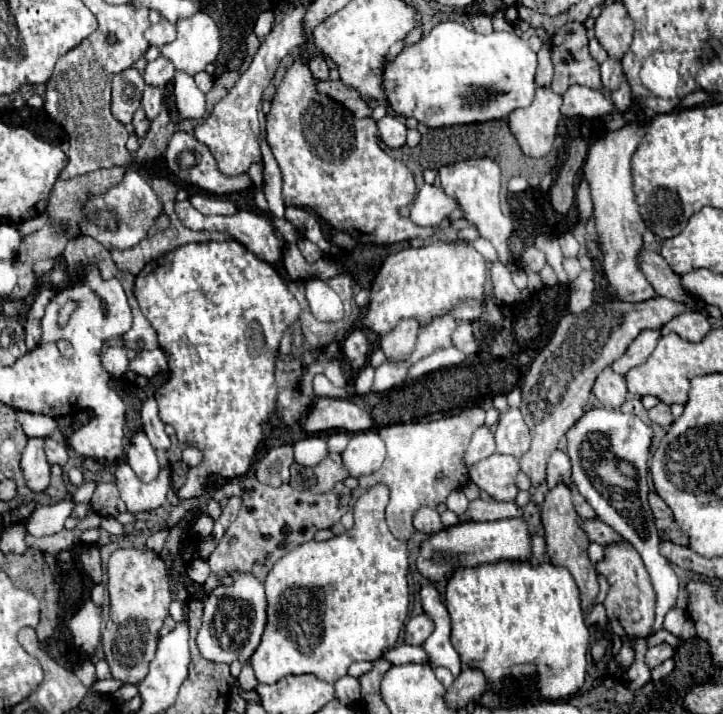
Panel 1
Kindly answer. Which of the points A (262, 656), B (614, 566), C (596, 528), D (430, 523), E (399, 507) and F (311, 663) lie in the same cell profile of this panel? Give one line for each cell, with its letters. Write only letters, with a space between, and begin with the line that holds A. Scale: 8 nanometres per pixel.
A F
B
C
D
E

